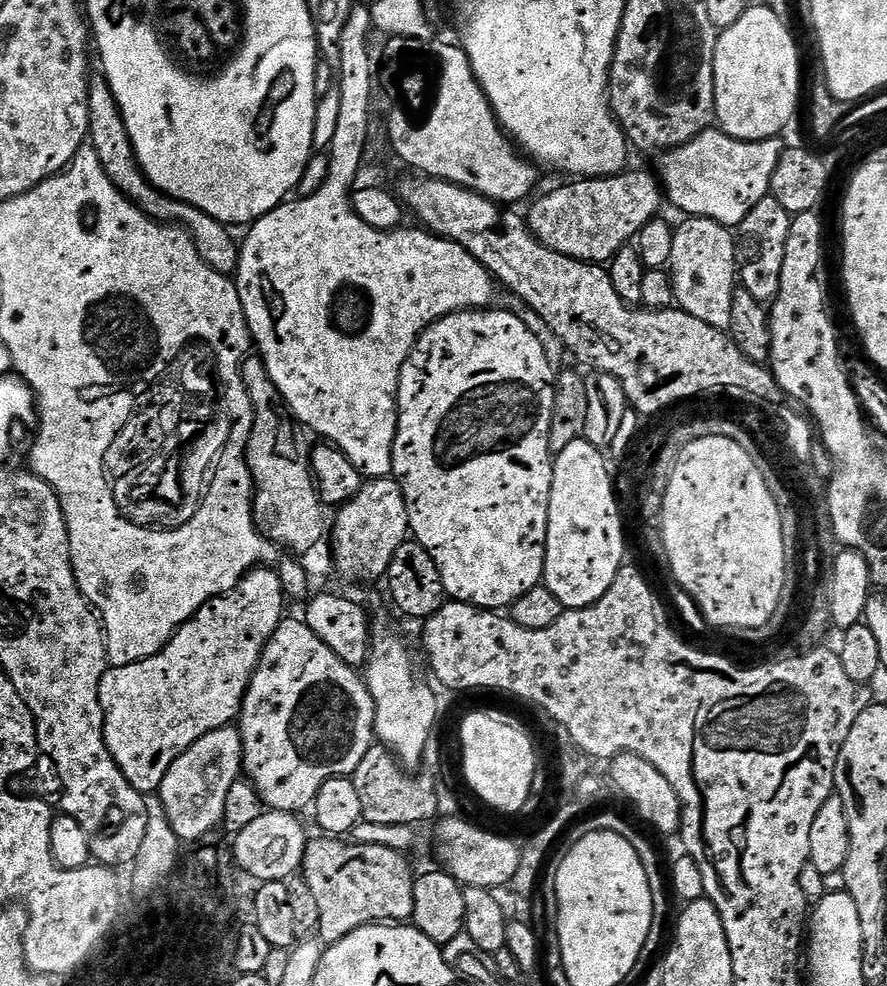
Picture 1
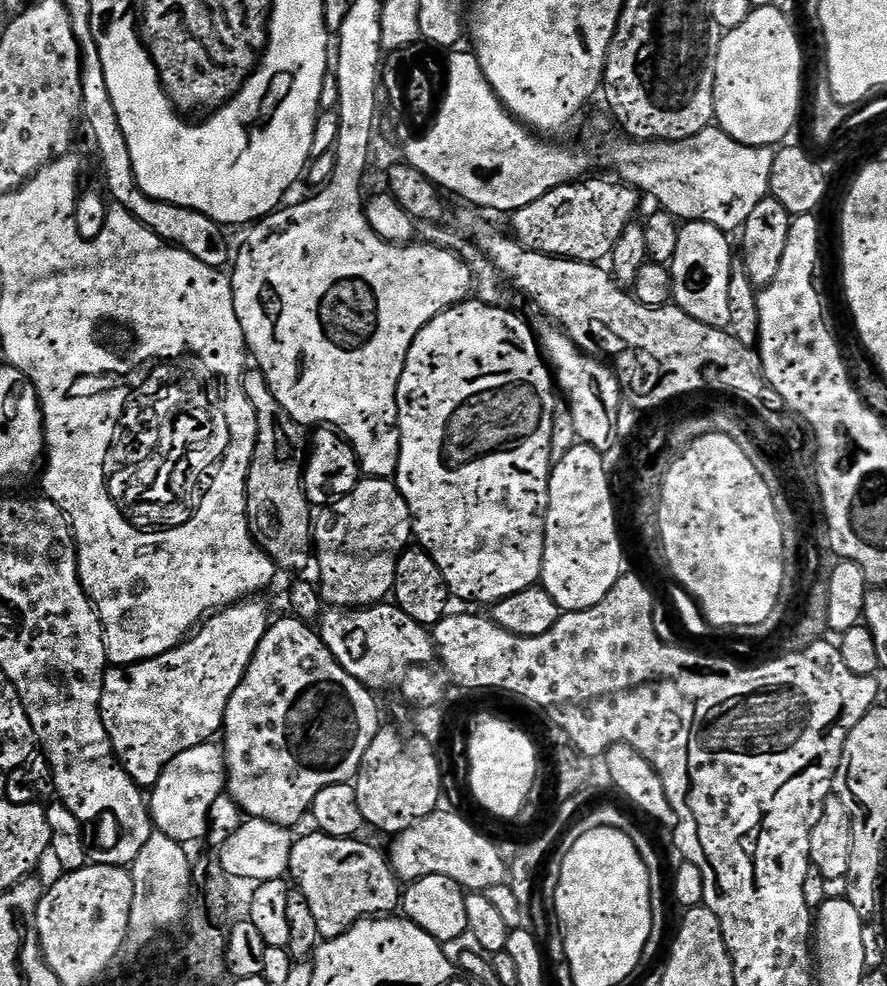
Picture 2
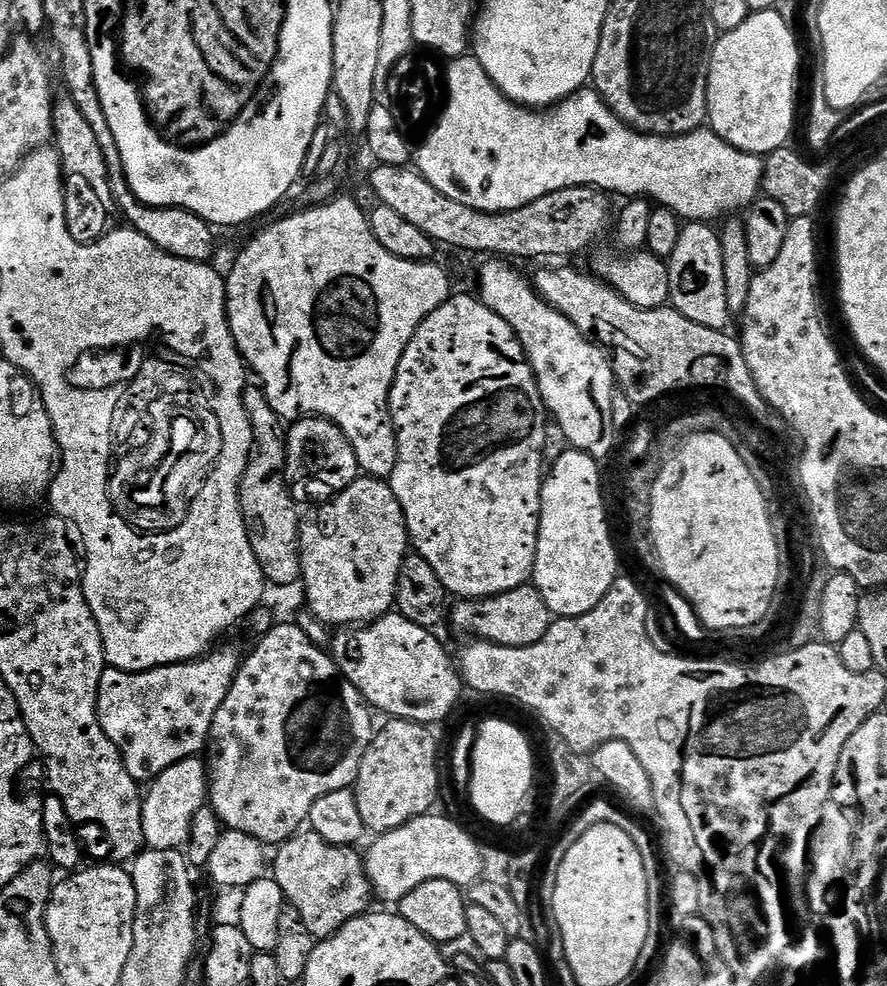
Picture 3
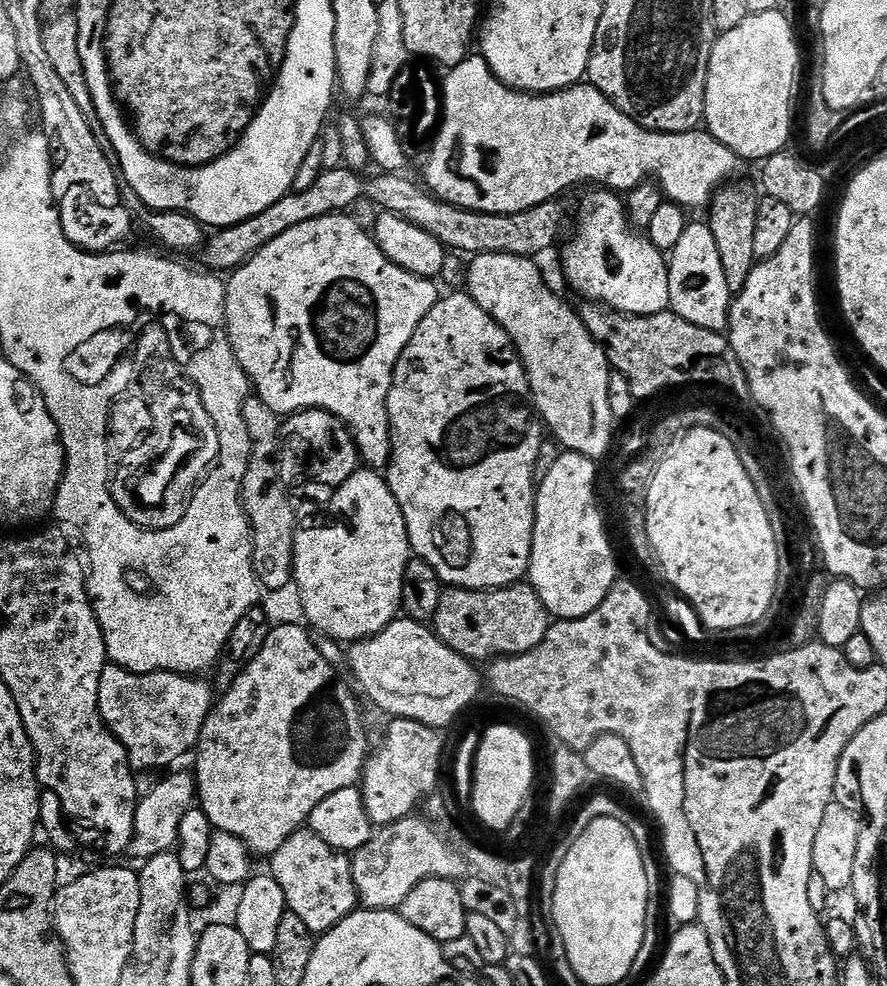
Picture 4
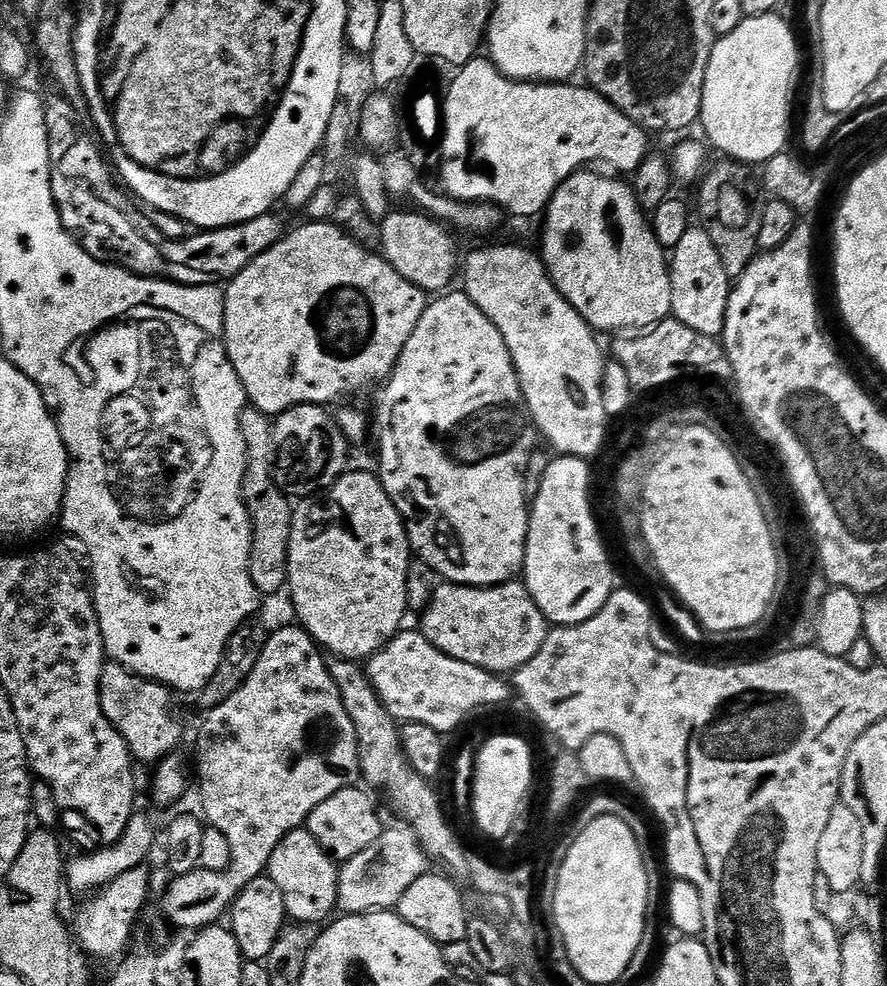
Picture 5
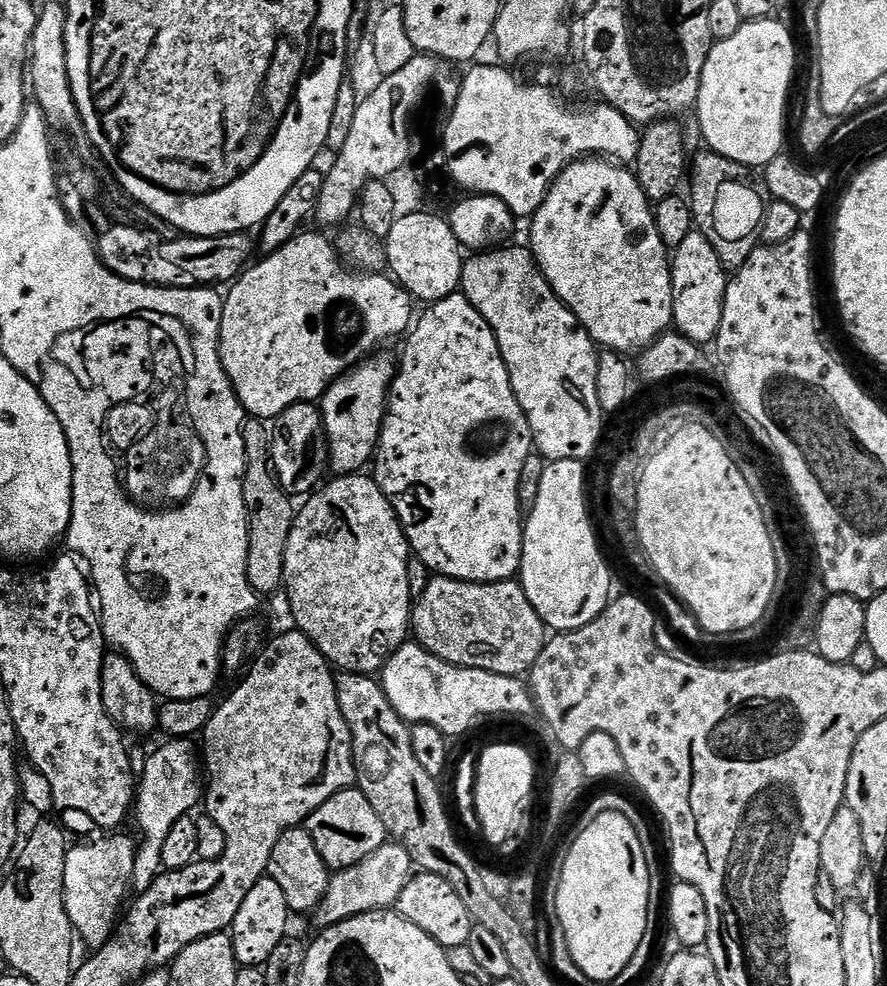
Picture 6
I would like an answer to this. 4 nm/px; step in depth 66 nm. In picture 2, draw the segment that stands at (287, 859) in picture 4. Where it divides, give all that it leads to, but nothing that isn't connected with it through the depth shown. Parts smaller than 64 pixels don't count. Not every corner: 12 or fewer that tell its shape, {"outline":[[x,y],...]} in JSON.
{"outline":[[312,830],[288,876],[320,940],[401,907],[402,881],[364,838]]}

